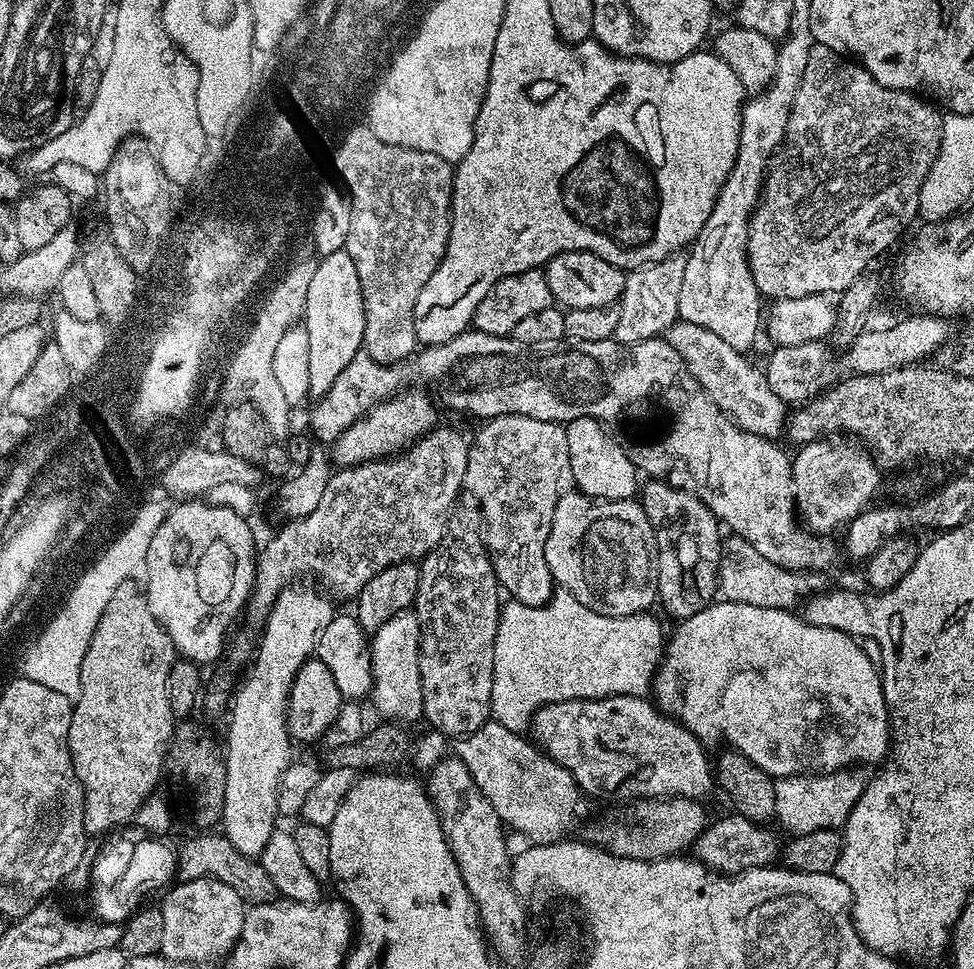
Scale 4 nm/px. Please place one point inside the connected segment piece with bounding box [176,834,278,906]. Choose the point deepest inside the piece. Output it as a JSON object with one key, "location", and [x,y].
{"location":[201,856]}

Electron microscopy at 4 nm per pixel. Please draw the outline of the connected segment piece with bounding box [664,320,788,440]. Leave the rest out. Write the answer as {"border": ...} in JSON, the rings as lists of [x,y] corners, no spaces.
{"border":[[[678,320],[664,334],[665,340],[680,354],[688,372],[698,382],[706,397],[744,432],[776,440],[787,425],[788,406],[772,392],[765,371],[754,366],[745,353],[736,351],[714,332],[696,324]]]}

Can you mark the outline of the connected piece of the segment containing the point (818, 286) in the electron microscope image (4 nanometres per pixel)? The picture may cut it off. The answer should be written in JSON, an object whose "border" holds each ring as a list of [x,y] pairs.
{"border":[[[813,43],[806,61],[806,70],[803,71],[798,92],[794,97],[793,108],[790,110],[784,143],[778,151],[783,154],[784,160],[780,160],[780,164],[775,164],[776,176],[767,176],[762,199],[749,222],[748,271],[750,274],[756,272],[753,276],[754,283],[757,280],[776,280],[776,284],[780,284],[780,292],[776,292],[773,301],[818,296],[823,293],[840,294],[850,286],[850,282],[869,271],[871,264],[868,263],[878,259],[911,226],[912,219],[917,219],[920,211],[918,194],[922,190],[922,182],[930,166],[936,161],[942,127],[942,116],[935,112],[937,109],[931,103],[923,104],[920,99],[919,95],[911,92],[900,92],[896,88],[882,86],[863,66],[857,66],[851,59],[845,58],[832,48]]]}

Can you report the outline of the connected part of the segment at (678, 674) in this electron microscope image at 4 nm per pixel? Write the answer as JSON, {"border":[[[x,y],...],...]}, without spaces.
{"border":[[[729,602],[722,604],[721,608],[709,606],[702,609],[697,616],[679,621],[675,625],[676,633],[667,637],[666,647],[663,649],[660,666],[656,669],[654,681],[654,703],[656,707],[665,716],[671,716],[673,720],[680,721],[701,742],[708,742],[708,739],[715,732],[720,736],[725,736],[732,743],[729,745],[735,751],[741,752],[746,758],[750,758],[750,762],[754,762],[754,766],[758,766],[767,776],[773,778],[794,776],[801,770],[835,772],[845,769],[848,765],[879,765],[888,755],[890,743],[890,725],[888,723],[888,707],[884,697],[884,681],[877,665],[870,658],[866,658],[866,654],[860,649],[859,643],[848,633],[837,628],[823,628],[822,626],[807,624],[792,610],[741,607]]]}

